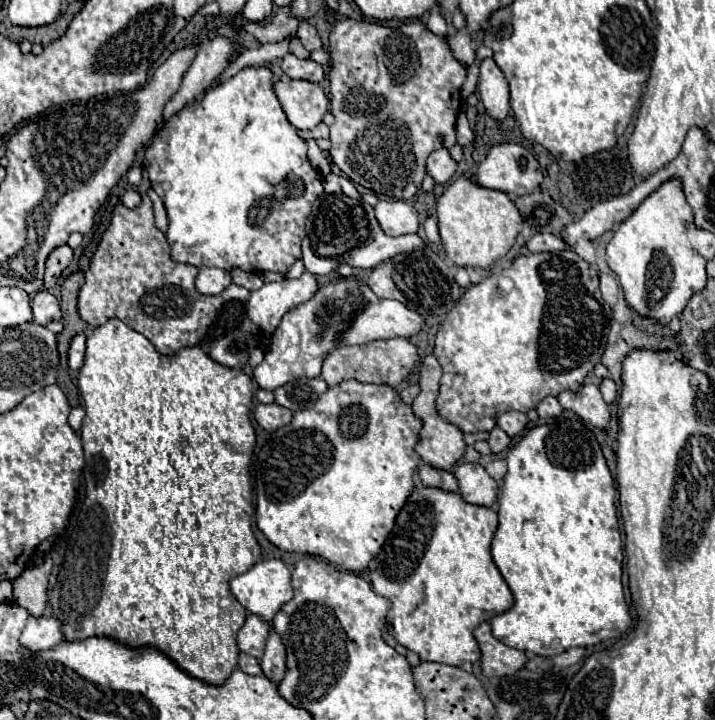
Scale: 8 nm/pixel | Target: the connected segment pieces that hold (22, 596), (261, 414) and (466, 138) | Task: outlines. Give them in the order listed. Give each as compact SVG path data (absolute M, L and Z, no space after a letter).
M47 555L43 564L35 568L27 568L21 576L11 580L13 584L13 600L29 610L33 616L41 616L48 603L48 584L53 567L52 558Z
M257 404L255 408L255 420L265 430L277 430L285 424L289 424L293 418L293 412L279 406L279 404Z
M461 110L459 112L459 118L457 118L457 142L461 146L465 146L465 144L471 144L471 140L473 140L473 130L469 126L467 114Z

